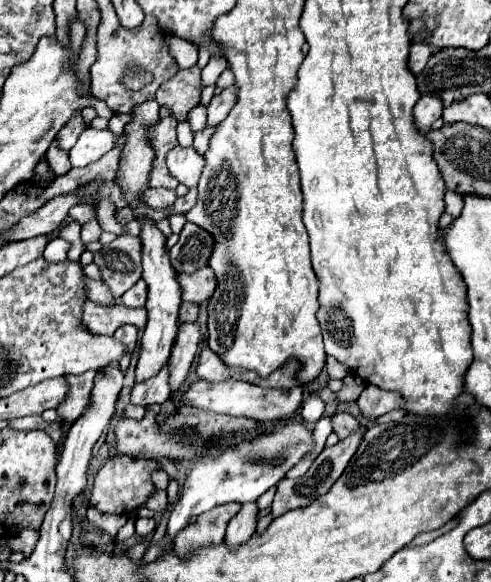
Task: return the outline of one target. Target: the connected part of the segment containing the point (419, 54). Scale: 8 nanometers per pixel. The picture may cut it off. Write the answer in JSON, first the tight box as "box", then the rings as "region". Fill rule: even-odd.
{"box":[410,41,434,73],"region":[[[422,41],[412,43],[412,49],[410,49],[410,69],[414,73],[424,71],[424,67],[426,67],[428,59],[432,57],[432,53],[434,53],[434,47],[430,47],[430,45],[422,43]]]}

